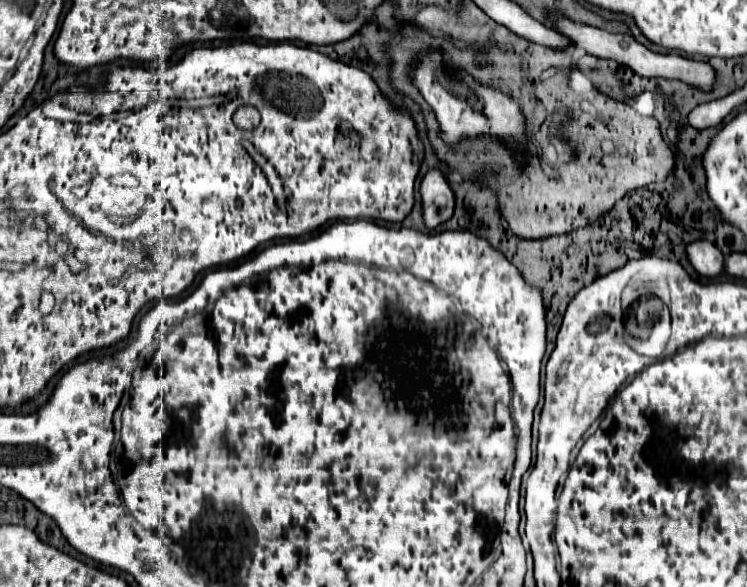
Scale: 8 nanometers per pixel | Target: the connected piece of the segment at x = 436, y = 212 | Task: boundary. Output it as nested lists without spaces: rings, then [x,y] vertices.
[[[428,171],[420,183],[422,217],[426,229],[436,229],[448,221],[454,211],[454,193],[440,171]]]

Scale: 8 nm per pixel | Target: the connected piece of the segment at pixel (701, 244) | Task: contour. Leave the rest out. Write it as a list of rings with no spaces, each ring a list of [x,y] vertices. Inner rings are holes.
[[[694,241],[686,245],[686,257],[696,269],[696,273],[704,277],[716,277],[722,273],[724,255],[710,241]]]

